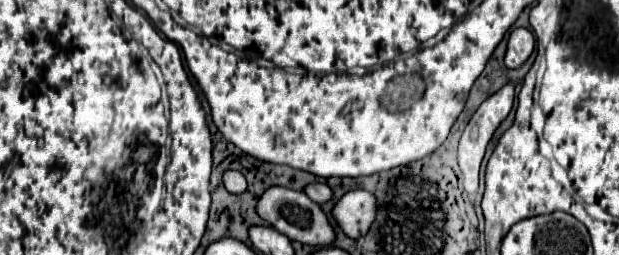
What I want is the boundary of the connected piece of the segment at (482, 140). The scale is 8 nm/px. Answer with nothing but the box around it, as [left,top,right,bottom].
[459,82,515,196]

